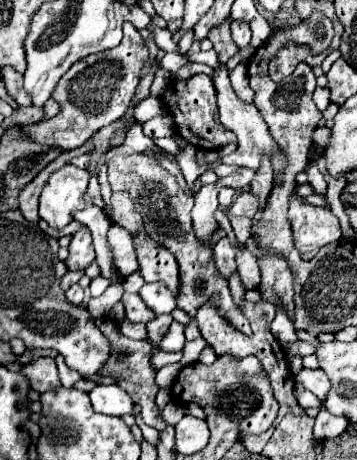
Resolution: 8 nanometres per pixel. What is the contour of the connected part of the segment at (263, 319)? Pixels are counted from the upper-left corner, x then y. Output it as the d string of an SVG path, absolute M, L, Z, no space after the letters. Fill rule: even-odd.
M260 300L258 304L250 304L250 302L246 302L246 306L242 308L242 312L244 312L246 318L250 320L252 336L238 334L236 328L232 328L224 318L220 318L220 314L216 312L216 308L214 308L212 304L202 306L202 308L200 308L200 314L196 316L196 320L198 320L198 330L200 330L202 338L214 348L216 356L230 354L230 356L234 356L234 358L238 358L238 360L242 360L242 358L246 358L246 356L256 356L256 358L260 360L262 368L266 370L268 378L272 380L272 390L274 390L274 396L278 398L278 404L280 404L278 416L276 416L276 420L274 420L274 426L276 426L276 424L284 418L284 414L288 414L288 412L304 414L304 410L300 408L300 404L298 404L296 398L294 398L294 380L292 380L290 370L286 368L286 364L288 364L286 354L282 352L278 340L276 340L276 338L272 336L272 332L270 332L270 322L272 322L274 316L276 316L276 306L272 306L272 304L264 302L264 300Z

